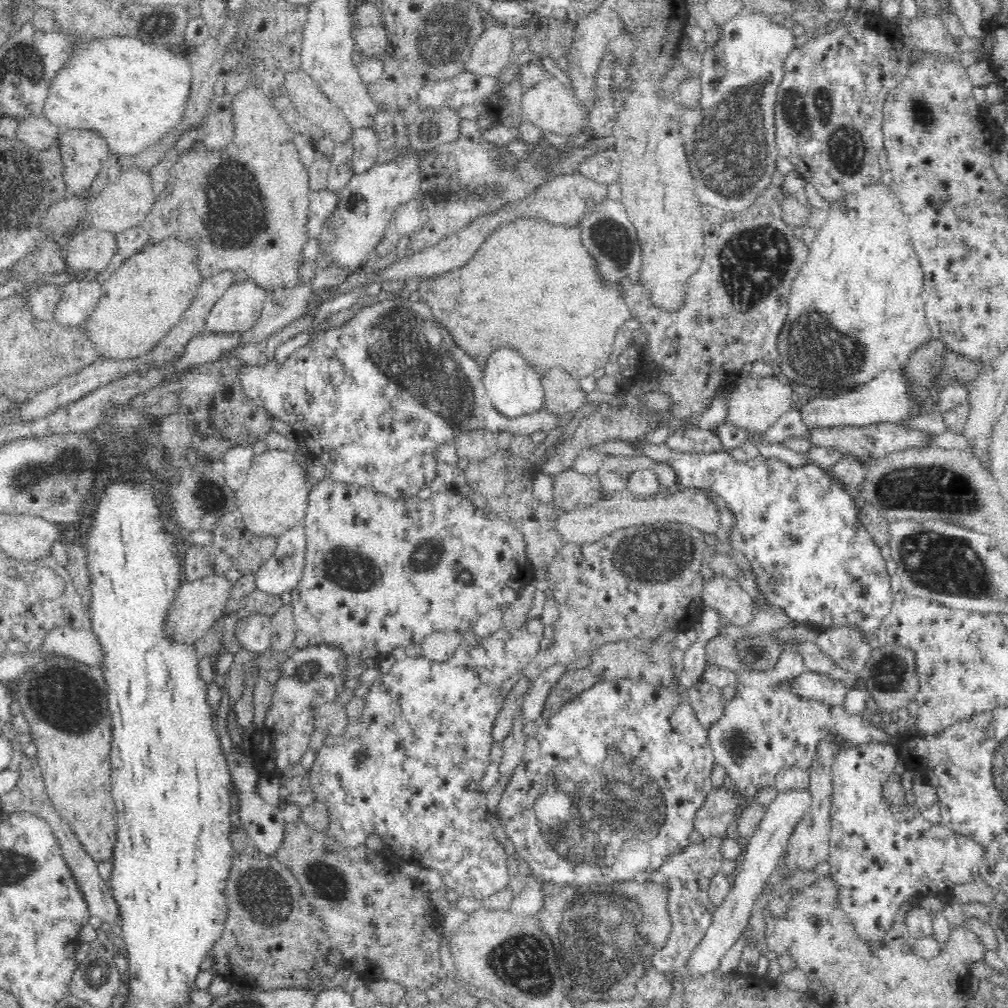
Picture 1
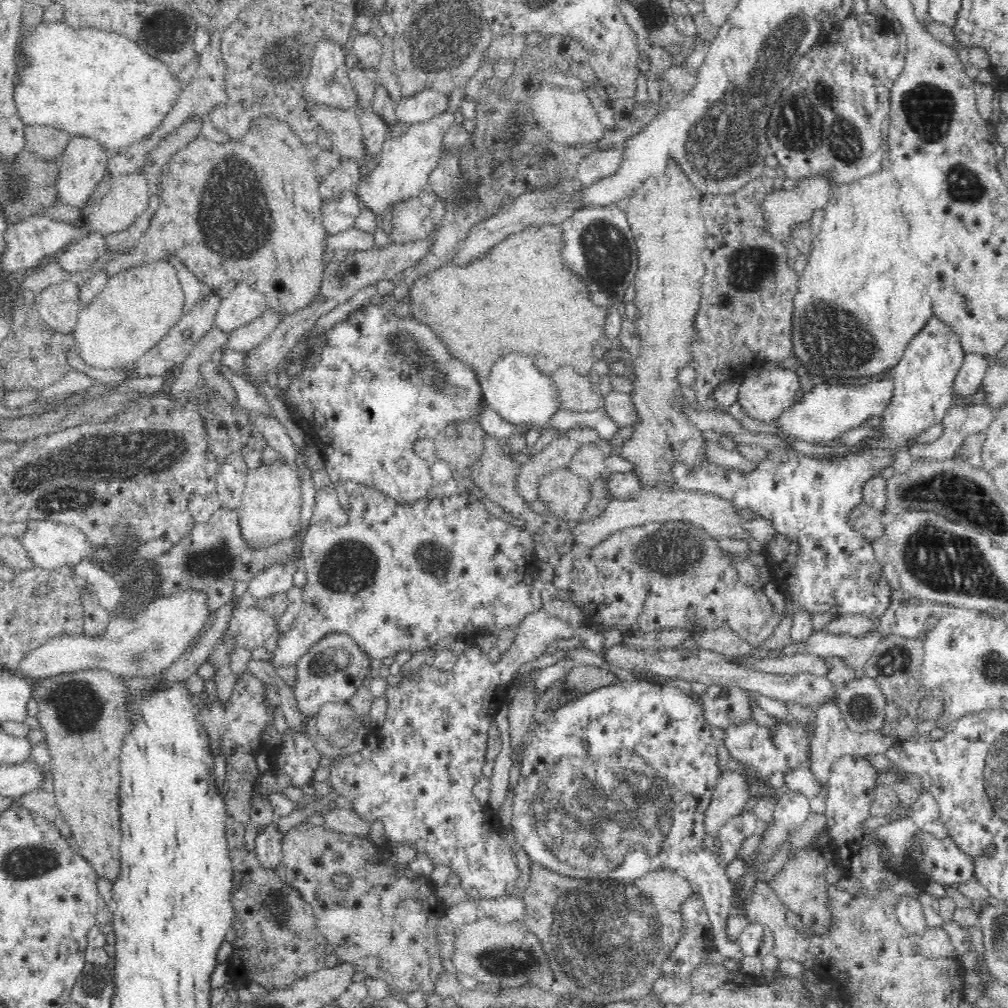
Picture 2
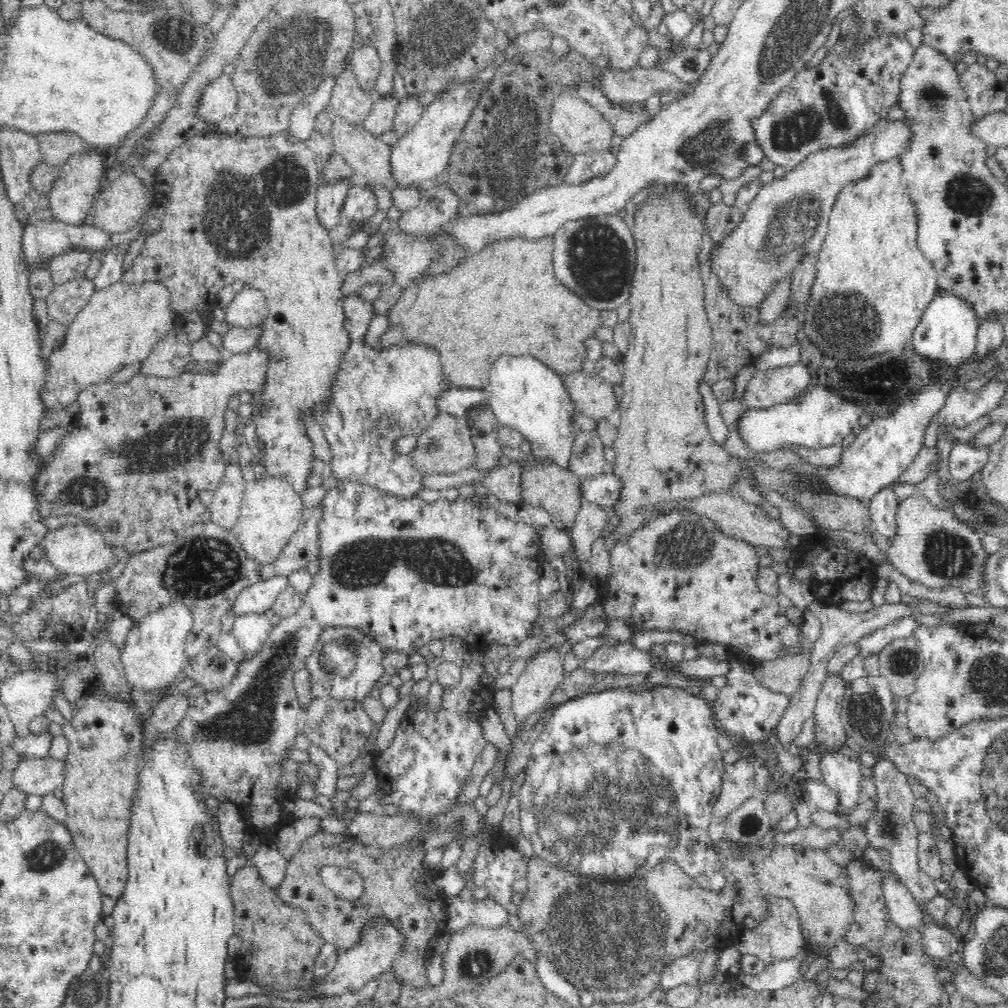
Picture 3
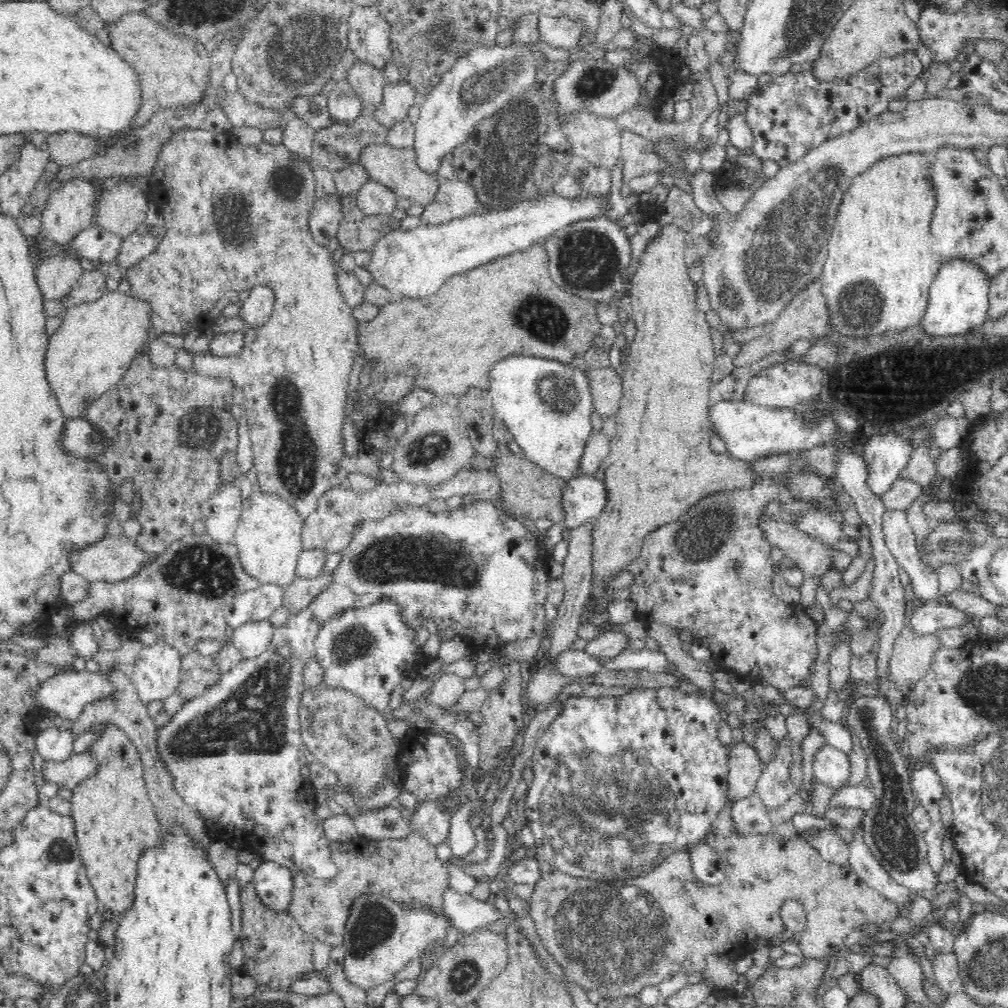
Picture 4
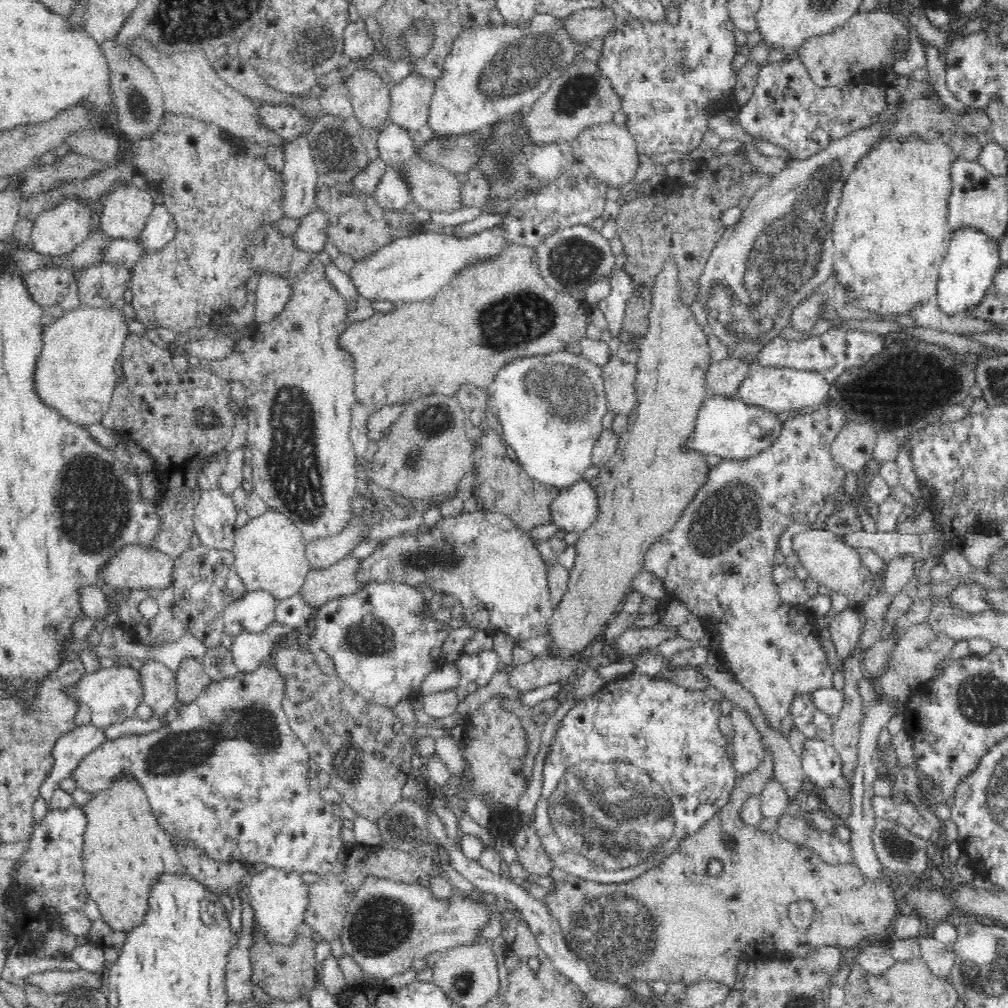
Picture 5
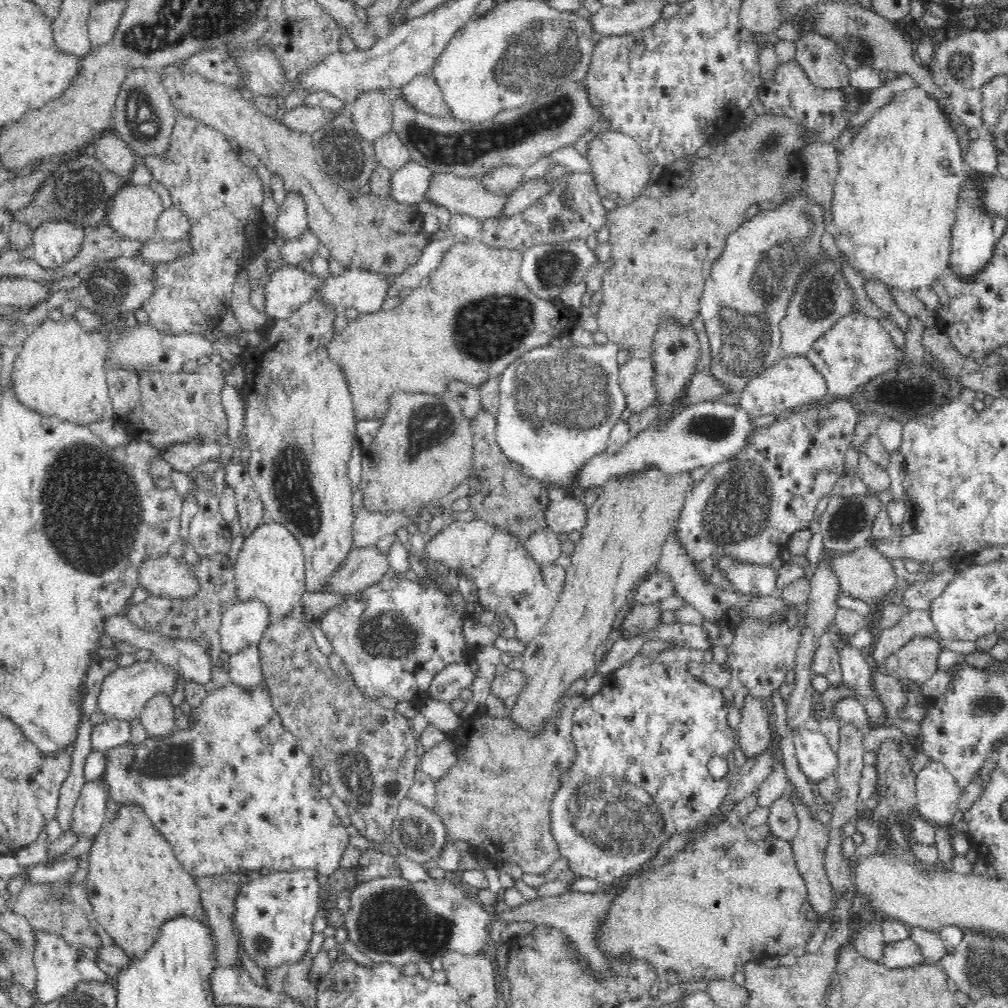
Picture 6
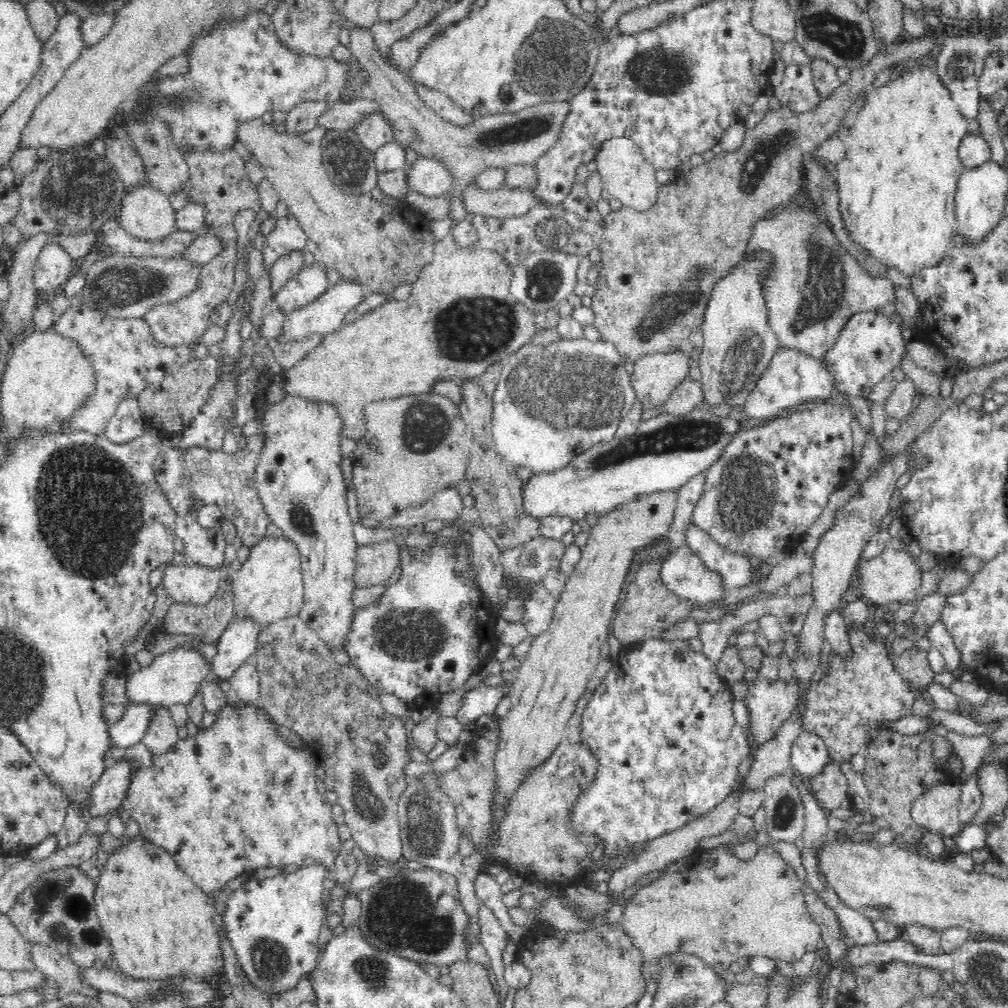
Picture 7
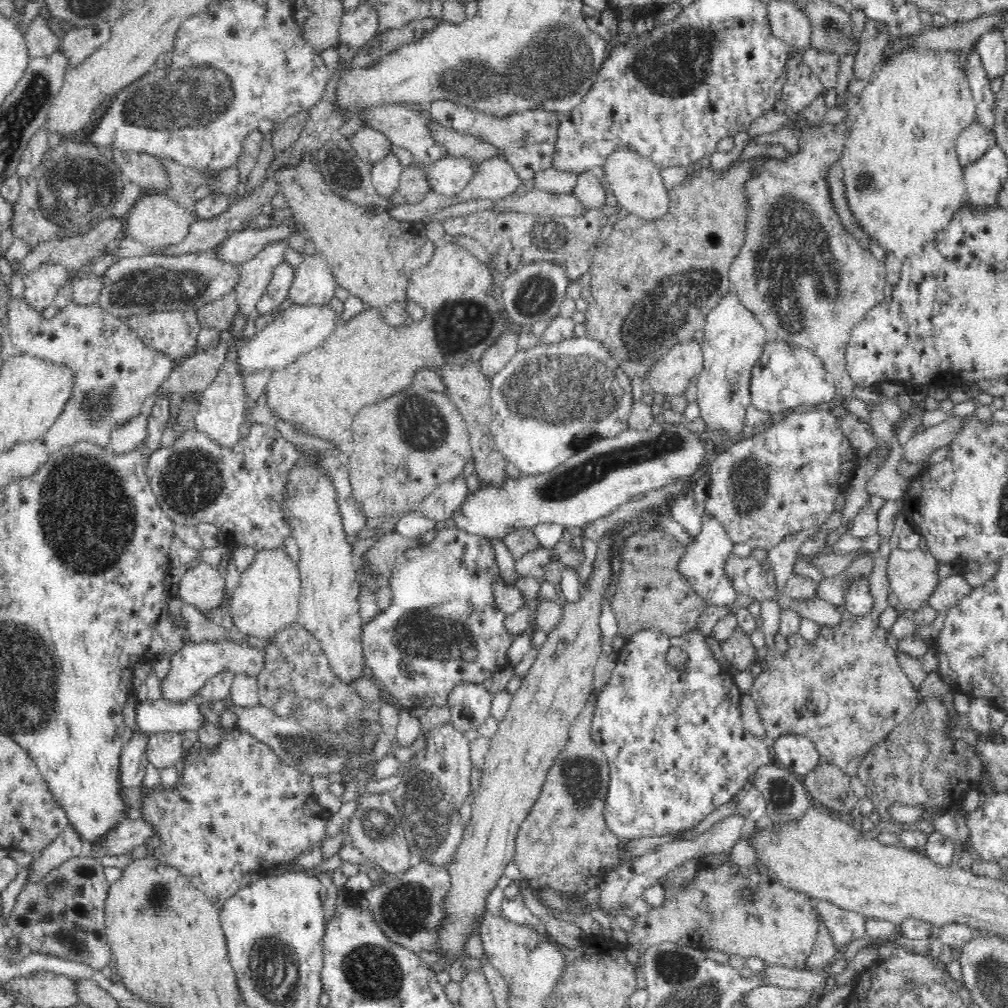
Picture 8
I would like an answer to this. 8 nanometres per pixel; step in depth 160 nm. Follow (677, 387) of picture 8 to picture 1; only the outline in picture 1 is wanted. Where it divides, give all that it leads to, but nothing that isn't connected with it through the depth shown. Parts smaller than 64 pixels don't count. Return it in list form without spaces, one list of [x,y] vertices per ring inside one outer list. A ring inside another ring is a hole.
[[[553,368],[541,377],[540,382],[544,389],[542,408],[553,415],[568,417],[588,403],[588,393],[566,370]]]

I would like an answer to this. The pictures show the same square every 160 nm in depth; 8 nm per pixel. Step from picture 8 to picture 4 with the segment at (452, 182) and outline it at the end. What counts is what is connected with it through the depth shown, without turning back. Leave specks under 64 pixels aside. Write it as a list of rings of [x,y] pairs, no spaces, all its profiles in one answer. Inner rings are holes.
[[[366,181],[354,193],[355,205],[364,215],[389,216],[396,208],[397,197],[378,182]]]

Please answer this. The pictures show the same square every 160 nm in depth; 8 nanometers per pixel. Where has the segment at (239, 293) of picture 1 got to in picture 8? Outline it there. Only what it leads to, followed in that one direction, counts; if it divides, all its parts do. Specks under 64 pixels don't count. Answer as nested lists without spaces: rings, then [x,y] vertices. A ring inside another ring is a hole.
[[[318,252],[305,258],[296,268],[287,299],[302,306],[330,304],[335,298],[337,282],[325,258]]]

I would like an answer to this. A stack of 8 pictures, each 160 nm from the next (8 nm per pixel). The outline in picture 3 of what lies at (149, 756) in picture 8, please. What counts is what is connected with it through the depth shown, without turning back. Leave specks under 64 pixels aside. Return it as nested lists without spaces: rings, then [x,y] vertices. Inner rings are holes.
[[[180,599],[149,608],[141,619],[133,620],[119,651],[127,682],[144,689],[170,686],[171,682],[178,678],[182,664],[186,662],[186,640],[192,628],[192,609]]]

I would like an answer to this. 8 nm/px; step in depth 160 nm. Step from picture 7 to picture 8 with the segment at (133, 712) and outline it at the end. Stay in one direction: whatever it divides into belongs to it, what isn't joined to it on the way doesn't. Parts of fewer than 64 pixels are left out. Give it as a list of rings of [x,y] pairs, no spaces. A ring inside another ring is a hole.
[[[141,697],[136,701],[136,730],[132,736],[197,731],[204,720],[198,704],[197,700],[178,704],[163,699],[148,701]]]

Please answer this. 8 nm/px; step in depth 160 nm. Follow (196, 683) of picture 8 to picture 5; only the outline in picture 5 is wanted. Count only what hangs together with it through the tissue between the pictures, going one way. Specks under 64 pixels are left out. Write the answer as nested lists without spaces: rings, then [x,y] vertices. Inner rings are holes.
[[[130,666],[87,671],[77,681],[66,685],[63,694],[78,705],[88,706],[92,711],[92,725],[98,729],[106,729],[110,724],[123,723],[135,717],[136,708],[143,700],[138,671]]]

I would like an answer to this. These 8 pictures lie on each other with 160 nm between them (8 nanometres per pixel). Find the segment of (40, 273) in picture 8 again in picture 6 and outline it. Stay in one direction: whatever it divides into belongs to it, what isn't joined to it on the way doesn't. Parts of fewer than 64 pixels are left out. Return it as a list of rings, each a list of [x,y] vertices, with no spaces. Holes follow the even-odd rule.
[[[64,220],[44,222],[32,233],[30,253],[43,268],[60,268],[80,252],[88,230]]]

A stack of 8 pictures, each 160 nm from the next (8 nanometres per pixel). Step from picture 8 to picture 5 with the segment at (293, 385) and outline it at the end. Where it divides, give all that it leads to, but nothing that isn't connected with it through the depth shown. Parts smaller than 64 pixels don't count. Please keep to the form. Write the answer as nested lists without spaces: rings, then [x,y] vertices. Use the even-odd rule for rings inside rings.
[[[511,244],[508,249],[504,250],[501,256],[495,257],[490,261],[473,265],[462,272],[458,272],[456,277],[450,280],[449,284],[432,299],[421,301],[420,303],[399,304],[396,303],[388,310],[384,316],[373,314],[369,319],[356,320],[349,322],[346,332],[340,336],[338,343],[350,351],[355,361],[355,398],[358,401],[366,403],[371,410],[378,410],[386,405],[394,405],[398,401],[410,402],[413,399],[423,398],[427,395],[448,395],[454,396],[459,388],[464,388],[464,384],[474,384],[476,388],[488,391],[494,374],[502,364],[508,364],[508,360],[516,360],[520,356],[541,356],[550,355],[551,353],[565,352],[566,346],[572,342],[580,342],[586,338],[586,328],[582,324],[576,324],[576,304],[585,304],[586,302],[576,302],[568,293],[556,291],[548,287],[545,279],[540,275],[539,264],[537,263],[537,250],[534,247],[520,246]]]

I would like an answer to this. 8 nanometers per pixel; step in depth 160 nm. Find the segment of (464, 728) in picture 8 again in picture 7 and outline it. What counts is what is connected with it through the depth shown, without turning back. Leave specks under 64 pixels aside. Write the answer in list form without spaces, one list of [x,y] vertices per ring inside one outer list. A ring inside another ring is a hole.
[[[511,683],[505,686],[491,687],[490,685],[479,684],[472,690],[466,691],[464,704],[460,707],[456,718],[463,725],[475,722],[483,715],[493,715],[498,702],[504,699],[511,691]]]

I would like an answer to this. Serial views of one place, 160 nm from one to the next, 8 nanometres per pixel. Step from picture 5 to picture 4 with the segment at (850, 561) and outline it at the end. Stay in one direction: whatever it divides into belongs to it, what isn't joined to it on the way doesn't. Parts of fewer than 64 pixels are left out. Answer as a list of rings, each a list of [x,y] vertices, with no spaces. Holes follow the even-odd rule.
[[[762,510],[758,513],[761,513],[761,517],[757,522],[757,529],[763,534],[765,541],[771,546],[778,546],[783,554],[791,558],[806,574],[822,577],[828,570],[842,573],[849,566],[851,558],[844,550],[835,550],[832,546],[825,546],[809,534],[798,530],[794,525],[782,521],[781,518],[776,520],[776,518],[768,517]]]

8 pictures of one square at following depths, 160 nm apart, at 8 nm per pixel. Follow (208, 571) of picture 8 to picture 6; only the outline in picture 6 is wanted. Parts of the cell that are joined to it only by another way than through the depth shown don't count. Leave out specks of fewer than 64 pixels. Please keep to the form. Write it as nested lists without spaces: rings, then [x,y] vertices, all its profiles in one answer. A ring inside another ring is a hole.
[[[168,554],[146,557],[137,566],[137,584],[155,597],[187,597],[197,592],[190,564]]]

